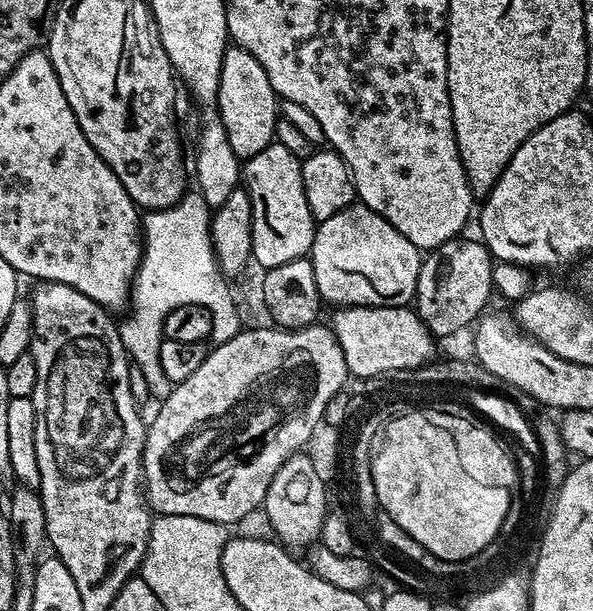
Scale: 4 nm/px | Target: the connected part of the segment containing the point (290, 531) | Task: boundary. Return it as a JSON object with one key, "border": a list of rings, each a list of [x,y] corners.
{"border":[[[306,454],[291,456],[278,470],[278,474],[274,474],[274,482],[270,482],[270,490],[266,490],[262,513],[268,519],[269,526],[276,531],[274,536],[279,543],[292,550],[304,550],[319,541],[322,522],[330,511],[324,490],[326,484],[322,478],[318,478]]]}

